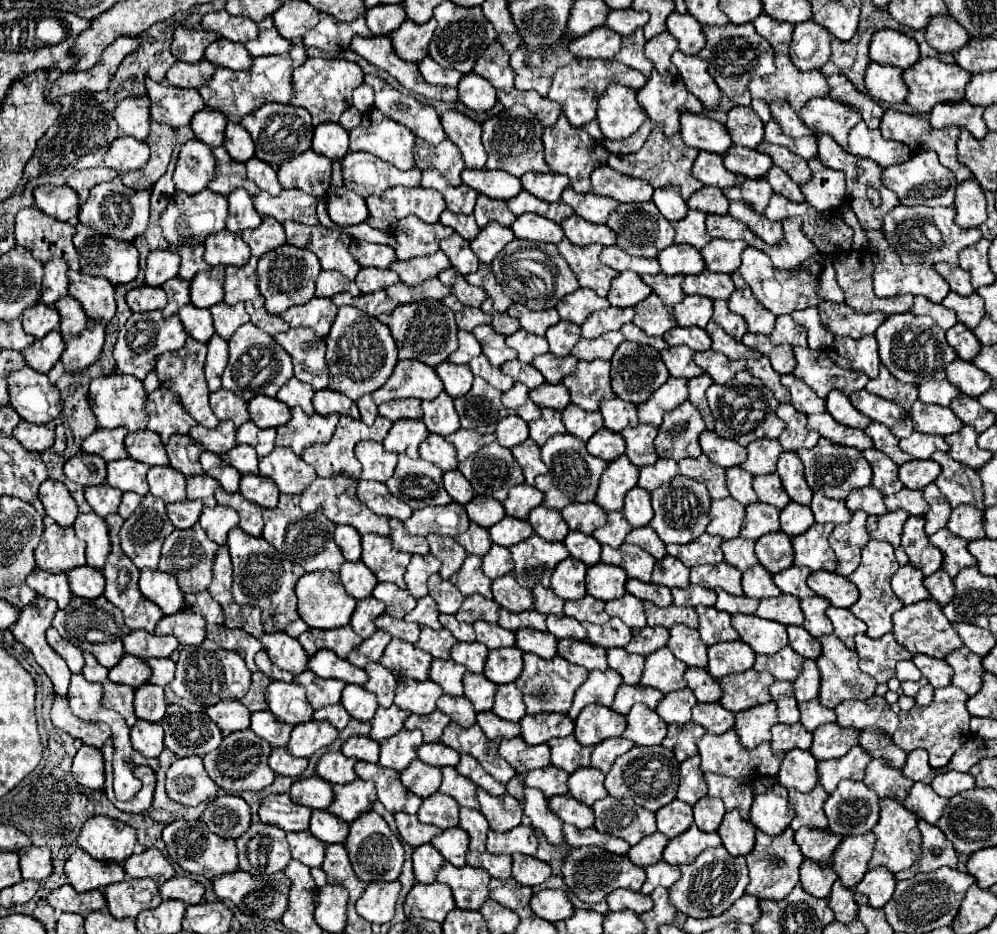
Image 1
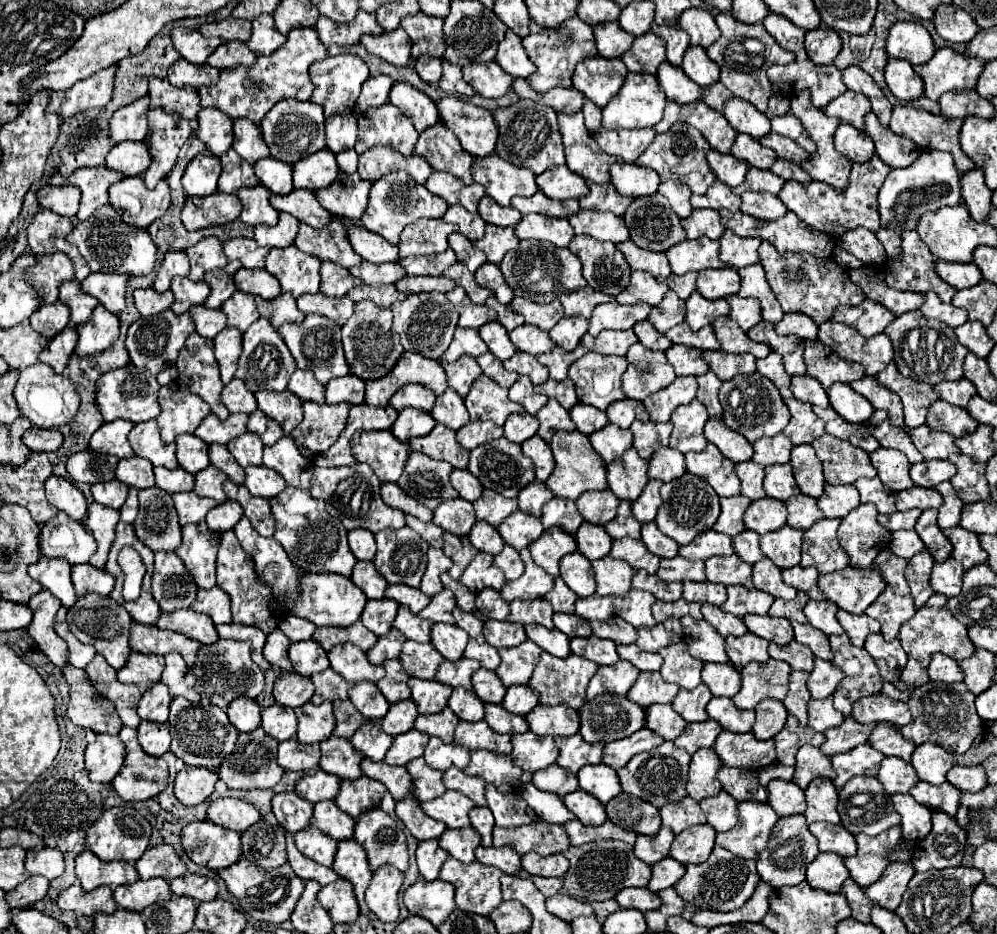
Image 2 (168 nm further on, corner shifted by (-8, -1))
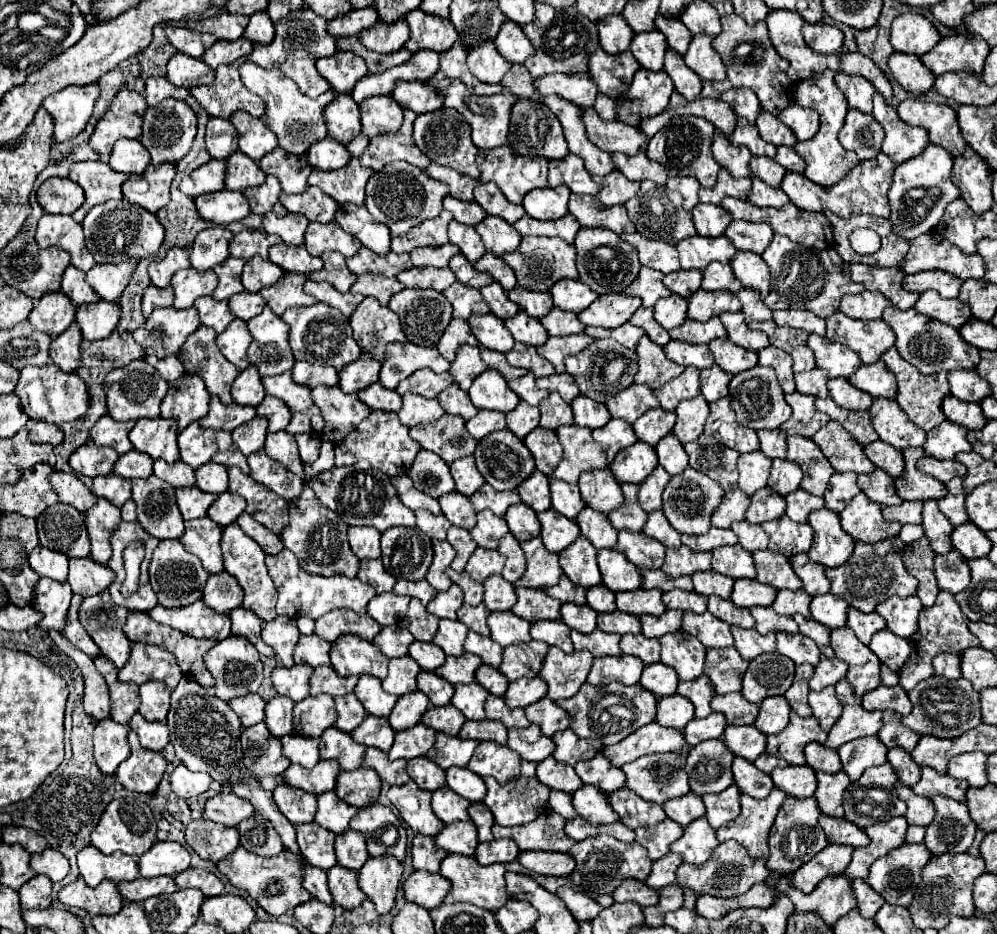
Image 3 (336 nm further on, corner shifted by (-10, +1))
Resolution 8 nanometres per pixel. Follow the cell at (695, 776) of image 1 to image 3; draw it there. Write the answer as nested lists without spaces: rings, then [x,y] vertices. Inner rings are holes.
[[[720,738],[718,740],[706,740],[706,742],[700,742],[698,746],[694,746],[688,752],[688,760],[686,760],[686,772],[690,774],[690,790],[698,796],[726,790],[734,782],[732,770],[730,770],[732,760],[734,760],[734,754],[730,754],[730,750],[726,748],[726,744]]]

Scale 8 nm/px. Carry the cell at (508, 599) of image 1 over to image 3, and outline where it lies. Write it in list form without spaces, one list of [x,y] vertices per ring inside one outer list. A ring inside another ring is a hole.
[[[540,538],[522,542],[522,550],[526,554],[528,568],[524,576],[518,582],[514,582],[514,586],[516,588],[540,588],[540,590],[554,586],[562,574],[562,568],[558,564],[558,554],[548,552]]]

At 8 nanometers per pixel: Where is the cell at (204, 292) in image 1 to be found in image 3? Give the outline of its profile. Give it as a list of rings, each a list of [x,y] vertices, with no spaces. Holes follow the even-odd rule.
[[[228,258],[224,264],[216,266],[214,272],[218,276],[218,288],[214,290],[214,298],[216,300],[228,300],[230,296],[238,294],[244,290],[242,282],[240,282],[240,274],[242,274],[242,266],[244,260],[236,260],[236,258]]]

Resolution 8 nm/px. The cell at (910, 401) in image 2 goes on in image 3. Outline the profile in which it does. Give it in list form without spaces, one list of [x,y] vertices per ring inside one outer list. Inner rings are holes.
[[[890,348],[882,354],[882,360],[886,364],[886,368],[896,376],[898,380],[898,396],[896,396],[896,402],[900,404],[900,408],[908,414],[908,418],[922,430],[932,430],[934,426],[938,426],[942,420],[944,420],[944,414],[940,410],[942,406],[942,400],[950,394],[950,388],[948,388],[948,380],[946,380],[946,372],[940,372],[940,374],[932,374],[932,376],[924,376],[920,374],[912,364],[908,364],[904,358],[900,358],[900,354]]]

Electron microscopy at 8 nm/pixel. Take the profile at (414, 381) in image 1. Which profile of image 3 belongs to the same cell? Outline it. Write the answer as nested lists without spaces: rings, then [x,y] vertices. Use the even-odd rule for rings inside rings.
[[[412,342],[406,344],[392,344],[386,350],[386,360],[380,370],[378,382],[392,390],[398,386],[400,380],[408,378],[420,368],[430,368],[434,372],[446,372],[450,368],[450,362],[440,358],[436,348],[422,348]]]

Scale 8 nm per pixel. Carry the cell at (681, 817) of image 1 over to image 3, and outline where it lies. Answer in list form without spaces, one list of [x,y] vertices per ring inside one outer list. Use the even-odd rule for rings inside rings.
[[[688,792],[686,796],[680,796],[680,798],[674,798],[674,800],[668,800],[664,804],[664,810],[666,810],[666,816],[674,822],[678,822],[682,828],[686,828],[690,822],[698,820],[700,816],[704,816],[704,802],[700,796],[696,796],[694,792]]]

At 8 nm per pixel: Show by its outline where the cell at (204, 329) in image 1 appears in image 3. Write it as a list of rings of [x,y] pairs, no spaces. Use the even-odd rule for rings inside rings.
[[[202,296],[194,302],[194,308],[200,314],[200,322],[204,326],[214,328],[218,334],[234,320],[234,314],[228,310],[228,302],[214,300],[212,296]]]

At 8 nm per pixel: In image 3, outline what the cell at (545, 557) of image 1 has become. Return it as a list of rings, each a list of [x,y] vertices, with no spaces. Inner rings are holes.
[[[546,510],[546,512],[538,514],[538,520],[542,524],[540,536],[542,536],[542,542],[548,548],[548,552],[558,554],[564,548],[568,548],[572,542],[576,542],[580,536],[580,526],[570,518],[556,514],[554,510]]]

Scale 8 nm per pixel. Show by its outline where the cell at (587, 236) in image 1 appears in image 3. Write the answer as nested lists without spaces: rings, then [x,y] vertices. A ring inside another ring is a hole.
[[[570,196],[570,214],[580,222],[580,226],[586,228],[608,228],[612,232],[626,234],[626,232],[636,232],[636,228],[632,226],[628,212],[624,210],[624,206],[600,206],[600,202],[596,202],[596,198],[592,196]]]

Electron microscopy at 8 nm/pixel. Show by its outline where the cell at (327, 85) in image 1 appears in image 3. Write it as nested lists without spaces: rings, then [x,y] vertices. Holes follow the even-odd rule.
[[[336,52],[330,58],[320,58],[316,70],[336,94],[350,94],[356,82],[368,74],[364,58],[354,52]]]

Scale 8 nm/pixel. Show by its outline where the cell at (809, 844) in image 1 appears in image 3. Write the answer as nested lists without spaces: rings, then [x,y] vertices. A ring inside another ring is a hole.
[[[820,816],[818,822],[820,822],[822,830],[826,832],[826,838],[830,844],[844,844],[844,846],[852,846],[852,848],[862,848],[862,846],[870,844],[866,832],[860,830],[858,826],[854,826],[852,822],[848,822],[846,818]]]

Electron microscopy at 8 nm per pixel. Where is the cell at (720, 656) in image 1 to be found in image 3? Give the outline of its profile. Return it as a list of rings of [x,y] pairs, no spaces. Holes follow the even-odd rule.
[[[732,626],[732,636],[736,640],[734,648],[740,652],[744,660],[754,660],[756,656],[764,652],[774,652],[776,650],[776,634],[766,634],[762,636],[758,630],[746,630],[740,626]]]

